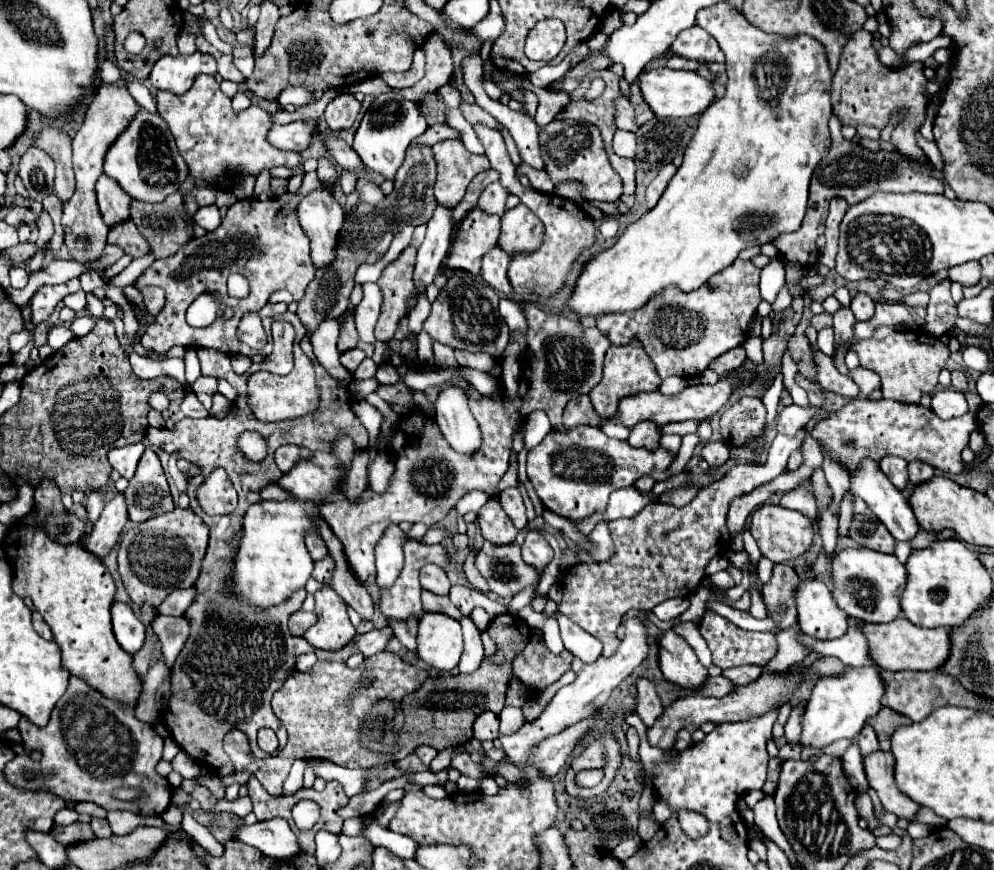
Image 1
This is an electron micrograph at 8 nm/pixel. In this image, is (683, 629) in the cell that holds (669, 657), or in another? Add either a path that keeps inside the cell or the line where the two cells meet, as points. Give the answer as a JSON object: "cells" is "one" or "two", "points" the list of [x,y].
{"cells":"two","points":[[672,629],[694,649],[694,653],[698,656],[700,663],[708,668]]}

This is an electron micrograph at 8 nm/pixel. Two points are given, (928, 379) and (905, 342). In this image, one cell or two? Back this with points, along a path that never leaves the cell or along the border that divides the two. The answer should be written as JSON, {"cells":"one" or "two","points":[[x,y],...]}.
{"cells":"one","points":[[921,357]]}

